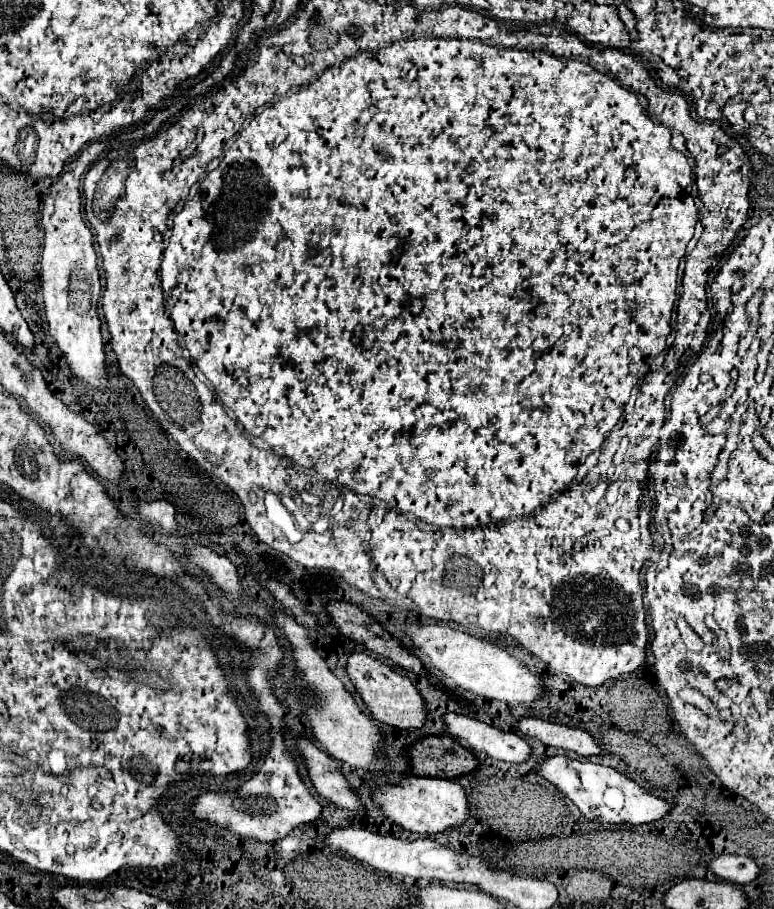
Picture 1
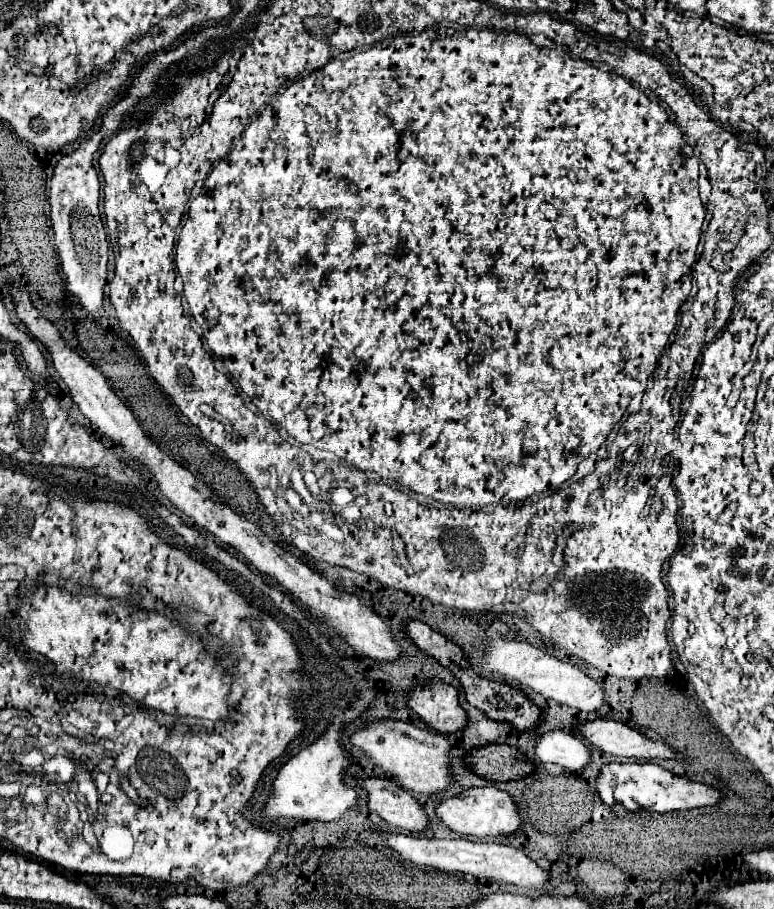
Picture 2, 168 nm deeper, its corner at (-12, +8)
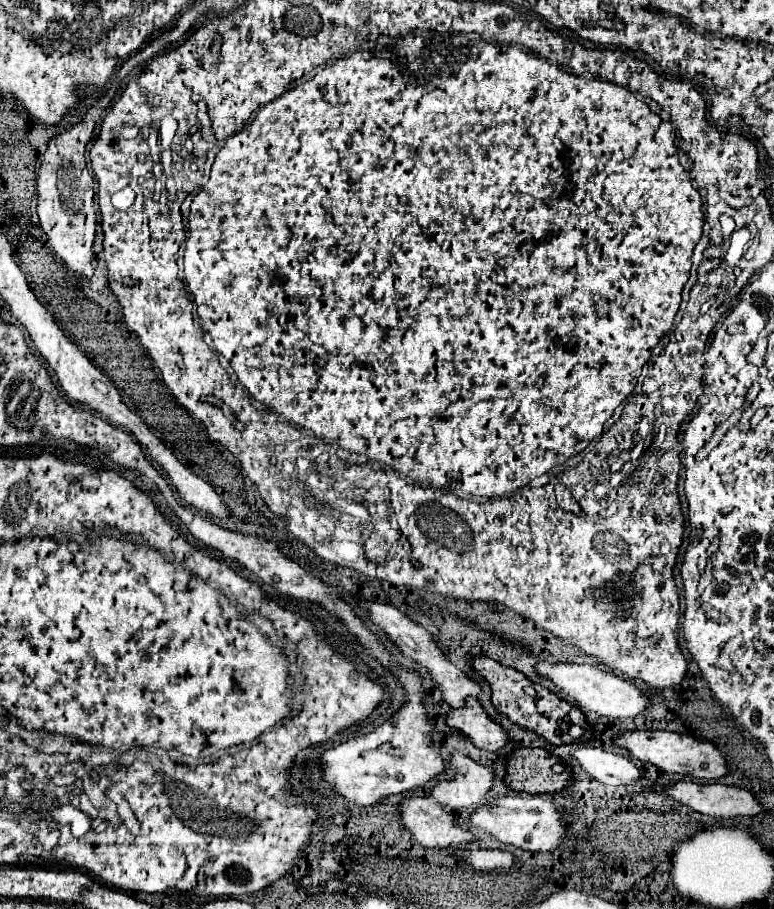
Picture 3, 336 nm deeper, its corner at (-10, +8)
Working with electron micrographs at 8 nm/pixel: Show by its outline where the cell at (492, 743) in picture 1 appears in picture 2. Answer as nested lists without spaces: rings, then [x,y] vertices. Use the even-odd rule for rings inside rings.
[[[567,731],[543,733],[533,741],[535,761],[557,763],[569,771],[581,771],[589,761],[591,753],[585,743]]]

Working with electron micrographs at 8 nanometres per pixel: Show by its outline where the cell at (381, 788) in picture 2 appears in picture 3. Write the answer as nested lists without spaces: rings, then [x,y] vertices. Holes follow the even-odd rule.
[[[411,797],[399,805],[405,827],[427,849],[447,849],[463,843],[473,843],[477,837],[455,825],[449,811],[433,797]]]

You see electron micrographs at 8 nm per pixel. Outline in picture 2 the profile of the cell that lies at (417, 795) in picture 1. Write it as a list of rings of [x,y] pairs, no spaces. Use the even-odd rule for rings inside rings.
[[[471,787],[463,791],[461,795],[453,795],[437,803],[435,807],[437,819],[443,823],[443,827],[461,833],[461,835],[473,835],[473,837],[491,837],[491,835],[511,835],[519,831],[521,819],[517,815],[517,809],[511,801],[511,797],[505,791],[499,791],[495,787]]]

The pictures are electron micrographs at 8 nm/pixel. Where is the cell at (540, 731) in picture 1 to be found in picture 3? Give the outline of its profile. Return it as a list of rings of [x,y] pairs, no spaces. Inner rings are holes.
[[[633,731],[633,733],[623,733],[613,739],[617,747],[627,749],[635,759],[647,761],[655,765],[661,771],[667,773],[679,773],[685,777],[693,779],[709,779],[717,781],[725,775],[729,775],[729,763],[727,757],[709,741],[685,735],[685,733],[669,733],[669,731]]]

